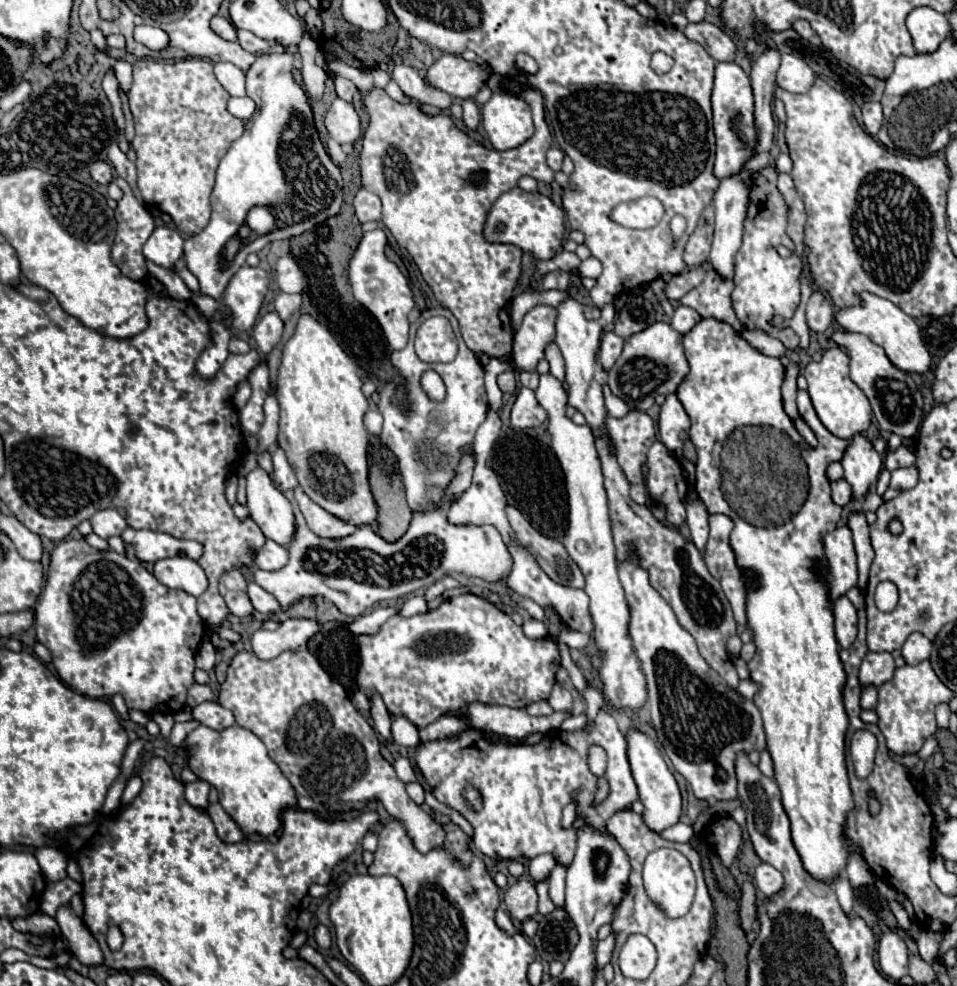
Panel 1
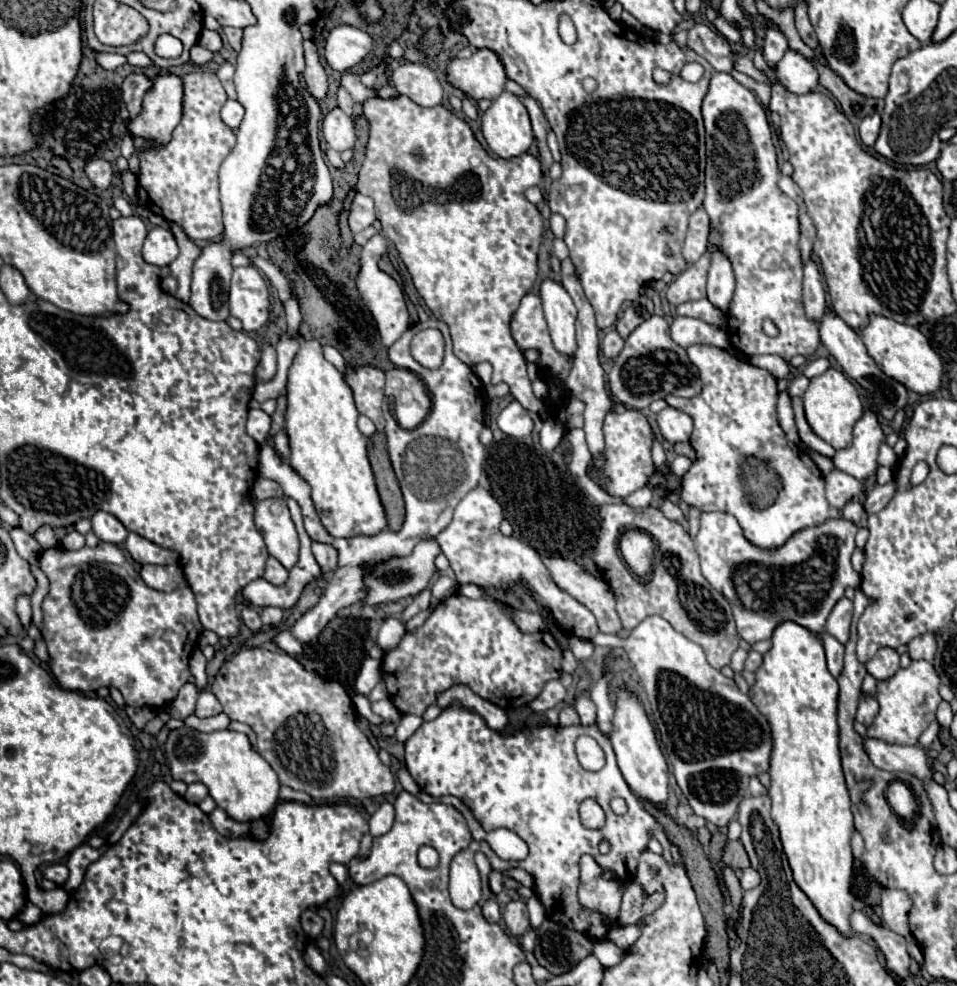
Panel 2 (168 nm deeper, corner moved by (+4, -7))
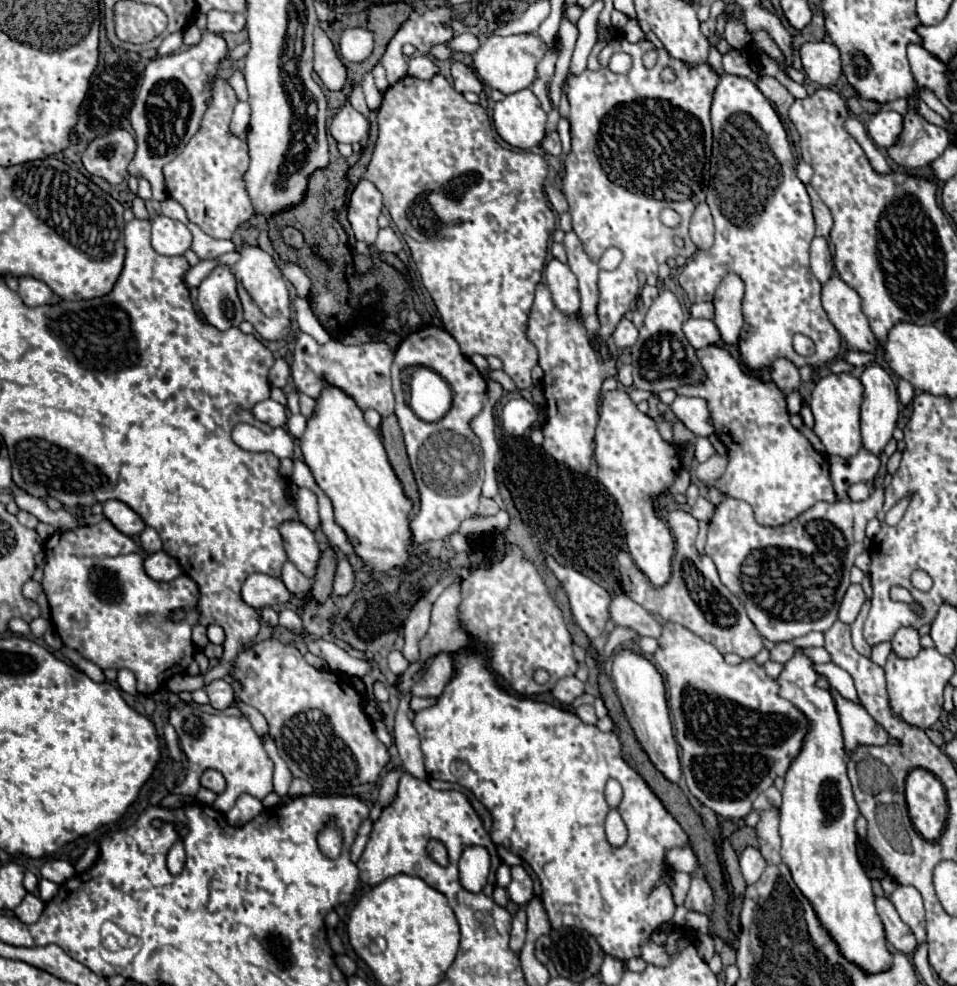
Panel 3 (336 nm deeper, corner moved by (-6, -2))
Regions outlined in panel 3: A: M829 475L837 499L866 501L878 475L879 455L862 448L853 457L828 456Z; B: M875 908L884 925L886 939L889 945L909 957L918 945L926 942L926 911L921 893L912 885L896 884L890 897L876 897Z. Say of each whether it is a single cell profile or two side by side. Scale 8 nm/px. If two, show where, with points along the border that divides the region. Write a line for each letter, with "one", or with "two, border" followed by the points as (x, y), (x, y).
A: two, border (870, 485), (863, 481), (853, 483), (846, 490), (848, 497)
B: two, border (888, 898), (900, 918), (912, 931), (918, 944)

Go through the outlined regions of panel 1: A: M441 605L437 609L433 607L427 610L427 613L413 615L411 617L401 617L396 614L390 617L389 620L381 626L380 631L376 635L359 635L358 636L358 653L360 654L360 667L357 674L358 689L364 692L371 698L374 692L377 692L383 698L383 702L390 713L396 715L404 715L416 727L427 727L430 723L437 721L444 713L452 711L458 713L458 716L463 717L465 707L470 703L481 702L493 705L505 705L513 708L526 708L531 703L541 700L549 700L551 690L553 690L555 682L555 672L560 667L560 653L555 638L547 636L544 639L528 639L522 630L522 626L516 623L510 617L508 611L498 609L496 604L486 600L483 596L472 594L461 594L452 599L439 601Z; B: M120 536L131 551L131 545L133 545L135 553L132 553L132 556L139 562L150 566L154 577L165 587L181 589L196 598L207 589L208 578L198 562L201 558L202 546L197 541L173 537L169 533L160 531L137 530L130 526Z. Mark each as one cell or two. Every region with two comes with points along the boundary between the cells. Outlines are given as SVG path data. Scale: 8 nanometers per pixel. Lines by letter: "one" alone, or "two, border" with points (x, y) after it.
A: one
B: two, border (197, 560), (178, 555), (159, 558), (149, 565)

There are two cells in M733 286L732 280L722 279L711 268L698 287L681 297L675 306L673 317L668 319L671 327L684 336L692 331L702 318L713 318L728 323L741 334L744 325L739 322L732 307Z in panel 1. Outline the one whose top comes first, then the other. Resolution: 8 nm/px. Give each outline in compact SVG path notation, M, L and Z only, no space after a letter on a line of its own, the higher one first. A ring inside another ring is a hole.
M711 268L703 278L703 282L681 297L679 303L695 309L702 318L713 318L728 323L741 334L744 325L739 322L732 307L733 286L732 280L722 279Z
M677 303L673 317L668 320L671 327L684 336L689 331L692 331L693 327L697 326L697 323L701 322L702 317L695 309Z

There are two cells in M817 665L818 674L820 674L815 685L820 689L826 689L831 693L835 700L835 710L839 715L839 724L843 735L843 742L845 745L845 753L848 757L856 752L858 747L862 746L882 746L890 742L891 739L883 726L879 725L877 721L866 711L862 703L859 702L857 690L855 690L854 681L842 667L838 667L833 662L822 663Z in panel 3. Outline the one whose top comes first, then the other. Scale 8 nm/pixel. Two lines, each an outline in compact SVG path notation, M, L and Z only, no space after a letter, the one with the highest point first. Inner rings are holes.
M833 662L822 664L823 665L817 665L817 667L815 667L815 669L817 669L816 673L827 678L829 684L832 685L832 687L834 687L834 689L837 690L842 697L858 703L859 698L851 675L849 675L847 671L844 671L842 667L835 665Z
M819 676L815 685L829 691L835 700L835 710L839 715L845 753L848 757L851 757L858 747L882 746L891 741L883 726L875 721L861 702L855 703L842 697L823 676Z

